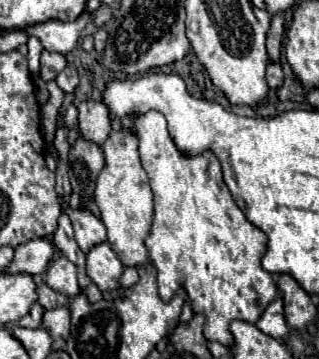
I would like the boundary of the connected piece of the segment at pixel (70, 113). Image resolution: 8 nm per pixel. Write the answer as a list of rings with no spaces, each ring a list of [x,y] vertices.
[[[69,105],[67,107],[67,113],[65,113],[65,121],[67,121],[67,127],[69,127],[69,141],[75,145],[75,139],[77,139],[77,107],[75,105]]]

